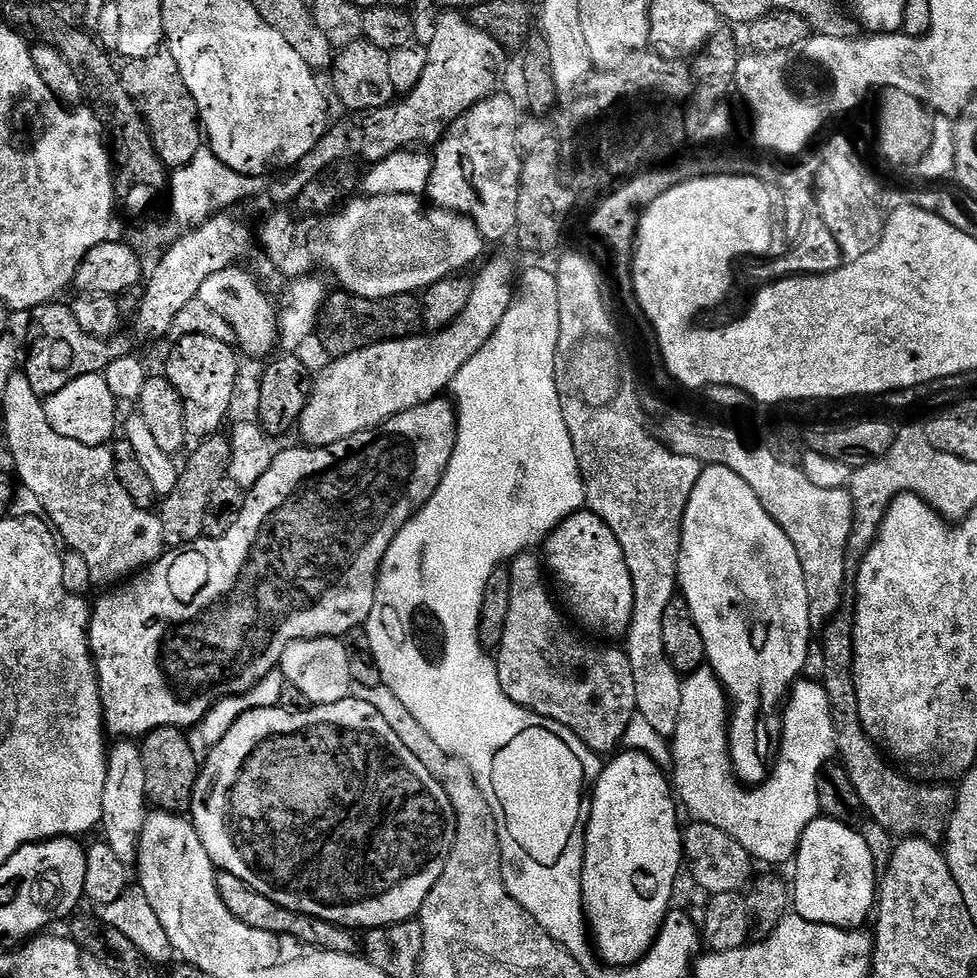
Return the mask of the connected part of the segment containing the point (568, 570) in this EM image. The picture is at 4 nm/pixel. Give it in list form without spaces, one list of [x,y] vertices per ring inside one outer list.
[[[590,510],[567,516],[544,541],[542,560],[551,579],[553,576],[560,583],[565,602],[586,627],[608,636],[627,637],[634,610],[634,582],[630,582],[622,546],[602,518]]]

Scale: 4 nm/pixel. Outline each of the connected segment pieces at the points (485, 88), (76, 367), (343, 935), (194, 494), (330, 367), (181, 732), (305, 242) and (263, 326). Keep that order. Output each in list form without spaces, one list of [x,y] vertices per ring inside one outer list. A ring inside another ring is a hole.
[[[444,10],[439,15],[436,33],[432,41],[426,44],[428,61],[418,86],[385,108],[356,114],[348,118],[352,120],[340,120],[337,124],[335,121],[318,146],[314,146],[314,150],[300,160],[298,167],[281,175],[281,180],[276,180],[268,189],[266,200],[276,204],[272,206],[291,205],[310,182],[339,164],[365,160],[366,165],[373,166],[395,152],[426,146],[422,144],[439,144],[454,121],[497,91],[496,71],[505,52],[500,41],[473,24],[463,11]]]
[[[61,302],[44,304],[33,309],[30,319],[32,322],[28,330],[32,341],[28,344],[28,361],[23,361],[22,370],[30,378],[30,386],[34,386],[34,394],[47,398],[58,394],[62,386],[70,386],[74,378],[82,378],[86,374],[104,373],[114,362],[123,356],[133,355],[134,348],[124,334],[110,336],[106,340],[99,340],[96,336],[86,334],[69,305]]]
[[[217,871],[216,885],[222,902],[226,902],[226,910],[230,910],[230,914],[234,914],[234,918],[246,922],[246,926],[250,926],[254,930],[266,930],[275,936],[288,936],[291,940],[307,944],[308,947],[317,948],[323,952],[346,954],[347,956],[357,955],[358,940],[357,937],[356,940],[352,937],[355,935],[351,928],[331,924],[322,918],[314,918],[294,910],[286,910],[282,906],[278,906],[278,902],[270,902],[270,898],[248,888],[246,882],[242,882],[242,878],[234,878],[234,874]]]
[[[227,435],[206,436],[197,444],[200,445],[192,453],[187,453],[188,461],[180,468],[180,477],[174,490],[170,490],[170,494],[163,497],[158,508],[164,542],[168,546],[192,546],[204,536],[202,517],[206,514],[206,505],[210,503],[214,486],[218,486],[218,482],[225,479],[230,464],[230,439]]]
[[[492,260],[480,272],[480,277],[475,277],[470,294],[470,302],[466,302],[466,310],[458,319],[441,332],[431,334],[417,334],[405,340],[391,340],[375,344],[369,348],[358,350],[354,354],[335,357],[320,373],[315,373],[312,381],[312,392],[308,395],[306,410],[302,410],[298,433],[305,445],[310,448],[325,448],[334,442],[342,442],[359,432],[368,432],[377,428],[390,418],[402,414],[419,404],[425,404],[437,399],[440,392],[449,387],[453,378],[486,346],[486,342],[498,330],[502,318],[511,310],[514,303],[512,296],[512,264],[508,260]]]
[[[162,726],[153,732],[147,732],[139,741],[142,767],[146,769],[148,798],[159,811],[184,814],[192,807],[198,756],[196,760],[196,752],[192,749],[188,736],[185,729]]]
[[[419,195],[368,196],[352,198],[339,210],[316,222],[308,218],[296,221],[288,210],[276,210],[272,217],[258,228],[258,244],[264,247],[268,260],[287,278],[299,278],[313,271],[312,264],[329,268],[336,275],[341,289],[362,298],[386,298],[407,292],[416,294],[434,282],[459,273],[460,268],[472,264],[484,252],[486,241],[476,225],[466,216],[448,212],[445,208],[429,206]]]
[[[233,266],[218,271],[211,278],[206,278],[199,290],[197,299],[208,310],[225,318],[236,334],[236,344],[239,351],[248,356],[273,355],[272,347],[277,347],[280,334],[278,330],[278,312],[275,305],[258,286],[257,282],[244,270],[243,267]],[[272,352],[272,353],[271,353]]]

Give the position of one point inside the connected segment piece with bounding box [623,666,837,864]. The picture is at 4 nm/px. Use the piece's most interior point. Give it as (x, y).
(768, 820)

